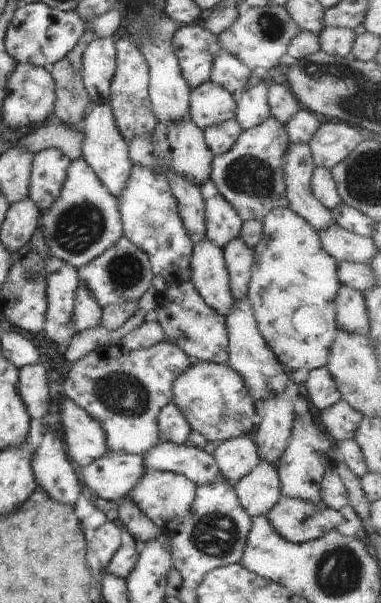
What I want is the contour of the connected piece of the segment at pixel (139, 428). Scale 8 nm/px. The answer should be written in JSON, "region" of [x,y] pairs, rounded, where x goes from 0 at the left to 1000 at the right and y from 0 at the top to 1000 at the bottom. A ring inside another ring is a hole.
{"region":[[[436,566],[352,582],[315,574],[260,574],[181,605],[168,648],[173,658],[268,706],[289,750],[373,755],[423,731],[412,688],[449,668],[449,642],[465,622],[520,600]]]}

